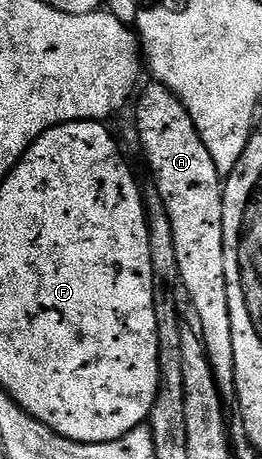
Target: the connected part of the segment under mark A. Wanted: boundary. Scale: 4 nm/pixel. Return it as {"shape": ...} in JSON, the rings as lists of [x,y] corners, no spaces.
{"shape":[[[153,82],[151,86],[139,92],[136,131],[144,146],[148,167],[156,174],[154,182],[174,229],[182,291],[185,296],[188,294],[192,311],[200,318],[198,334],[204,341],[204,353],[212,366],[216,388],[221,396],[232,397],[236,394],[236,366],[234,329],[230,325],[230,305],[226,293],[222,177],[218,169],[214,169],[214,161],[210,161],[210,153],[206,145],[202,145],[202,137],[198,137],[198,129],[184,107],[184,99],[160,83]]]}

